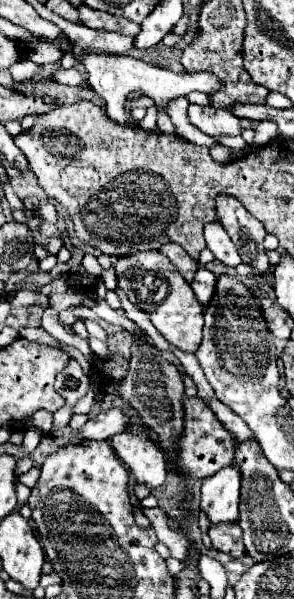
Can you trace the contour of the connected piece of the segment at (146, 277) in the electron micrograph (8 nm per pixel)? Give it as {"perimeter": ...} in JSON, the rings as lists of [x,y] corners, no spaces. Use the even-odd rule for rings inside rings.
{"perimeter":[[[159,250],[135,252],[129,256],[117,256],[115,264],[117,284],[127,294],[127,298],[149,314],[153,326],[165,336],[165,340],[177,346],[183,352],[195,352],[201,344],[201,328],[203,328],[203,306],[199,304],[191,284],[169,264],[169,258]]]}

